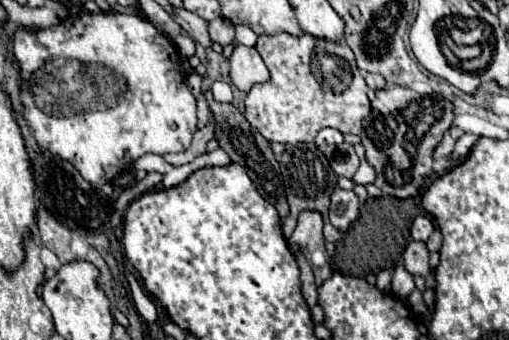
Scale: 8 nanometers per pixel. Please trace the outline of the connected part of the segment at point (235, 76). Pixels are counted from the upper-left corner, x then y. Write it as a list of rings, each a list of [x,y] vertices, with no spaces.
[[[238,45],[230,57],[230,79],[240,91],[248,91],[252,85],[268,81],[270,71],[266,69],[256,47]]]

